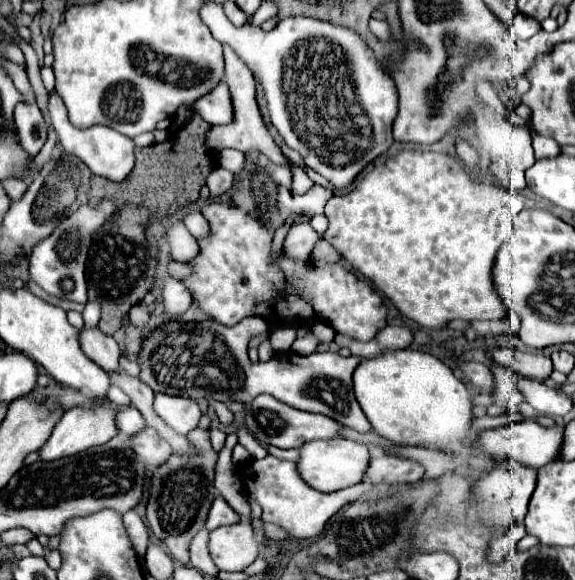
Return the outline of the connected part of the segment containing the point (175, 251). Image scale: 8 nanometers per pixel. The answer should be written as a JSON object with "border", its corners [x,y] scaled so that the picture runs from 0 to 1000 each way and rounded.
{"border":[[[304,383],[294,393],[290,407],[294,407],[294,421],[297,421],[297,438],[308,452],[329,452],[329,448],[343,445],[346,417],[332,407],[332,400],[315,383]]]}

